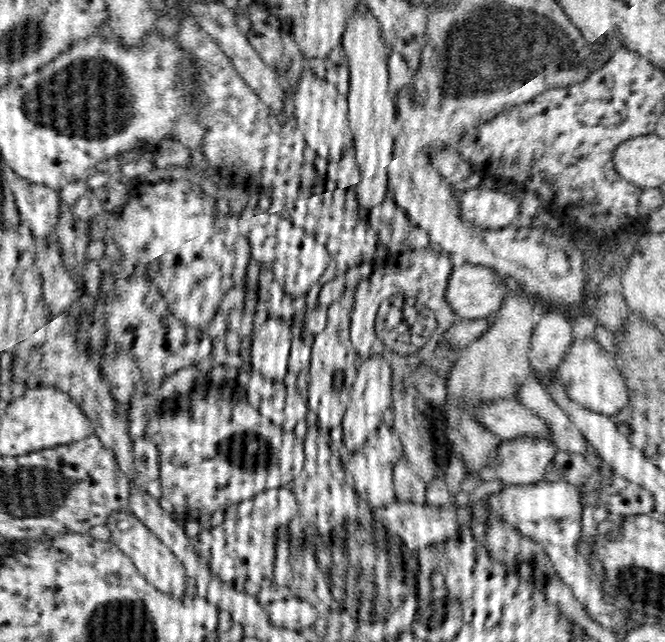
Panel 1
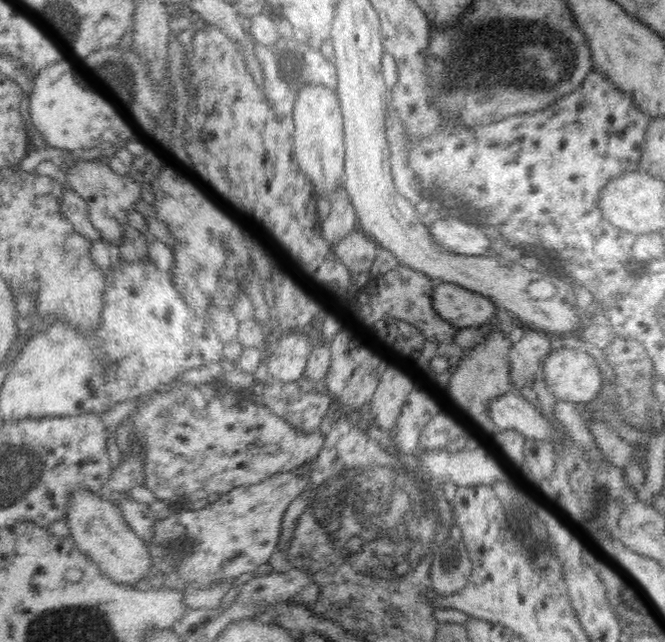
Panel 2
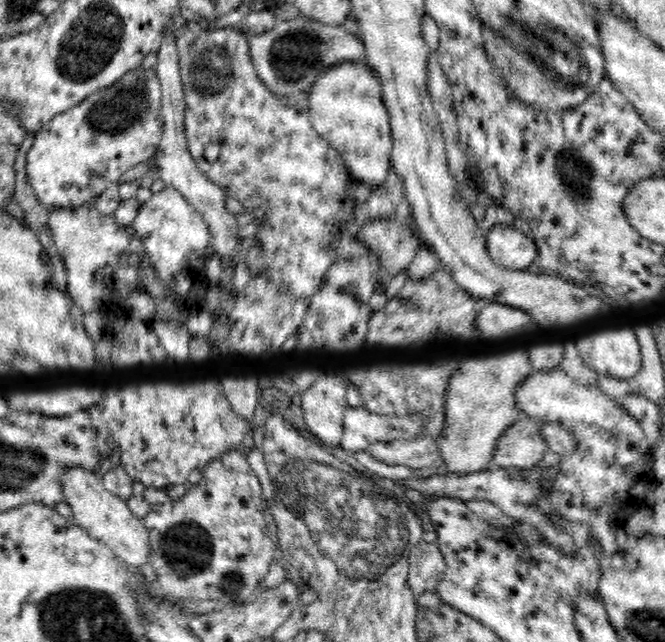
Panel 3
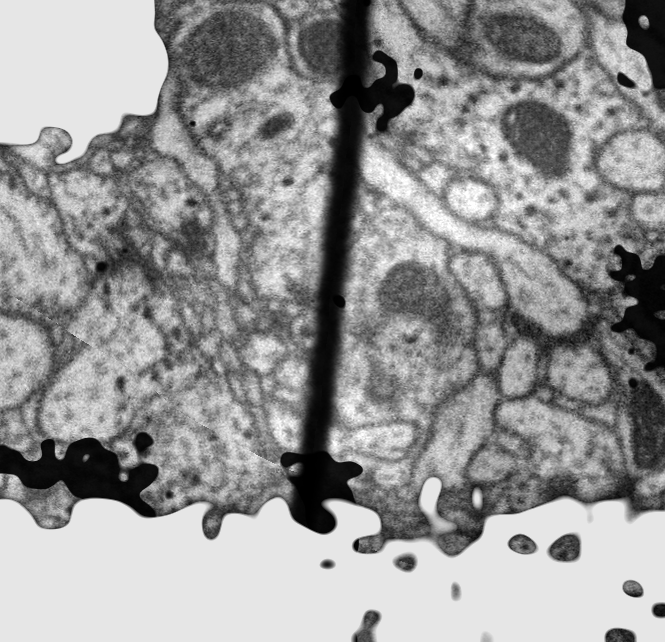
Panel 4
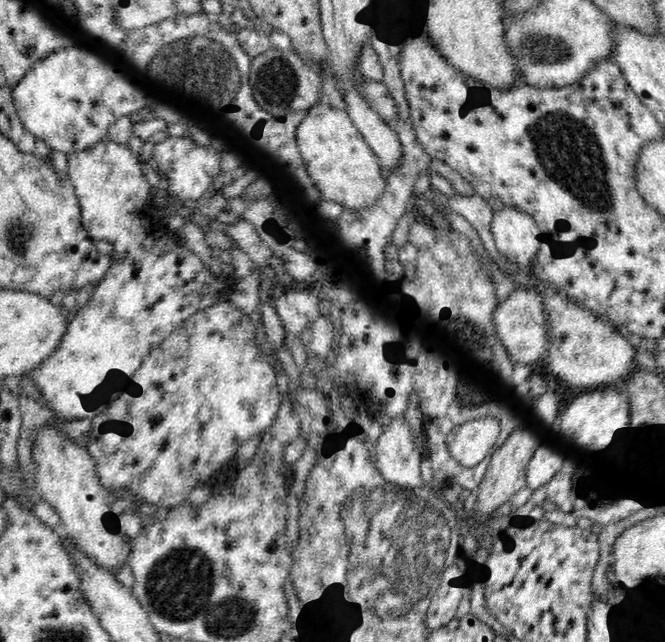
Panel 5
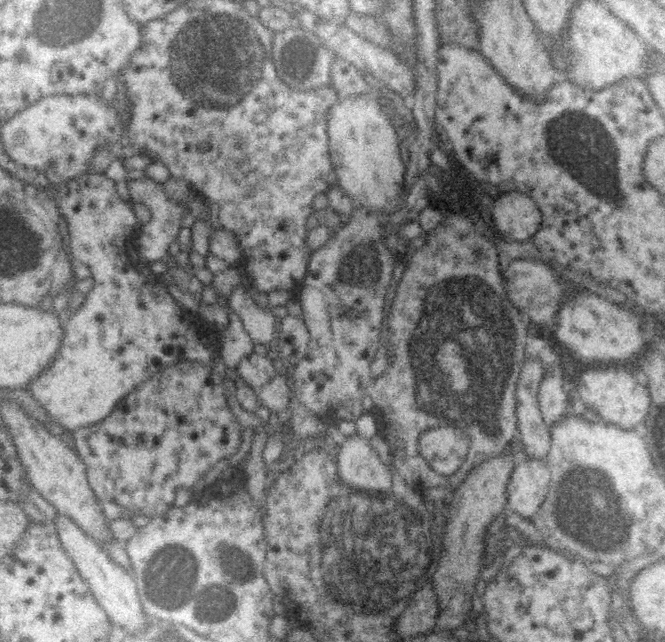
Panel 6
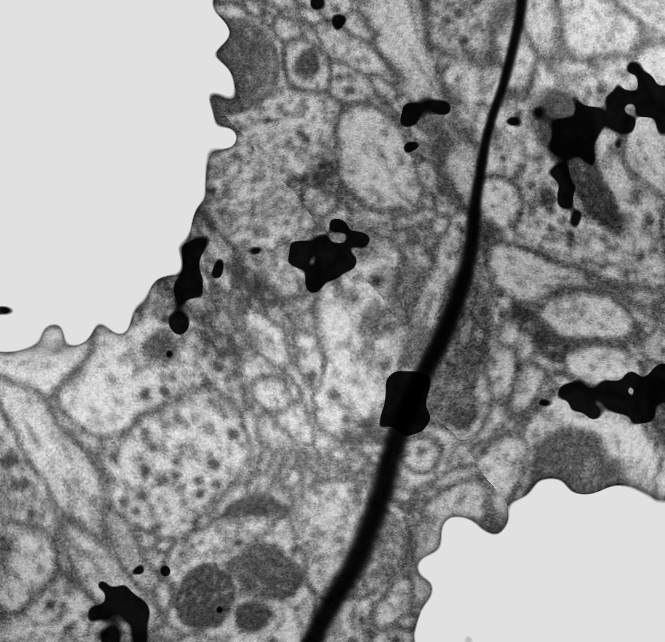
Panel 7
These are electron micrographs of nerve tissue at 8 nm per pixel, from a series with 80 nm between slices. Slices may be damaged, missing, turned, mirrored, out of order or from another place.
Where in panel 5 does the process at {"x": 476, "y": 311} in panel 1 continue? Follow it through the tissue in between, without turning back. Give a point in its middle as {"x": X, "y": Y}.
{"x": 519, "y": 317}

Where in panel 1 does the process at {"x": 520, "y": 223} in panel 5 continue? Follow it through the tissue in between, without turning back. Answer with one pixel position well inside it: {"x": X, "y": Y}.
{"x": 490, "y": 208}

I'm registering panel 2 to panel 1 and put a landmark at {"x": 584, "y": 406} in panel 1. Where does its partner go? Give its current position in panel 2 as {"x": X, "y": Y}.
{"x": 553, "y": 393}

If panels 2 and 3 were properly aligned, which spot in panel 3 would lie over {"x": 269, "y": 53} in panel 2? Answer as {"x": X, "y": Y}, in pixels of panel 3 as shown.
{"x": 266, "y": 47}

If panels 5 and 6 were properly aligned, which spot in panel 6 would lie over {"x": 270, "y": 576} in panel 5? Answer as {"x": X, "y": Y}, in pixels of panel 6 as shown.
{"x": 247, "y": 564}

